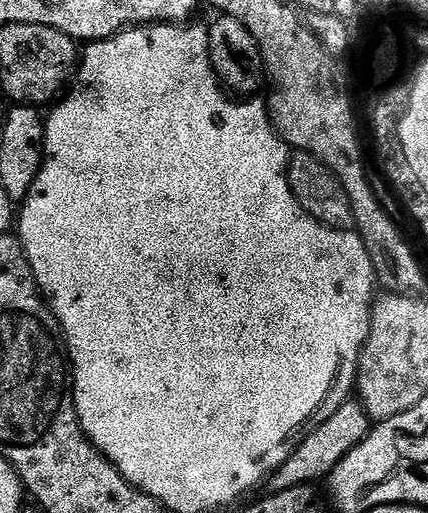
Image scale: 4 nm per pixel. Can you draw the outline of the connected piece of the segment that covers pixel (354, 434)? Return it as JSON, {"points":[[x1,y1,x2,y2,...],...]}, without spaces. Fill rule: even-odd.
{"points":[[350,399,341,404,339,411,331,415,319,427,308,430,302,437,295,451,277,468,271,478,272,488,276,491,287,491,291,487,313,485,317,481,324,482,340,463,355,447,369,434,371,419,361,406,360,400]]}

